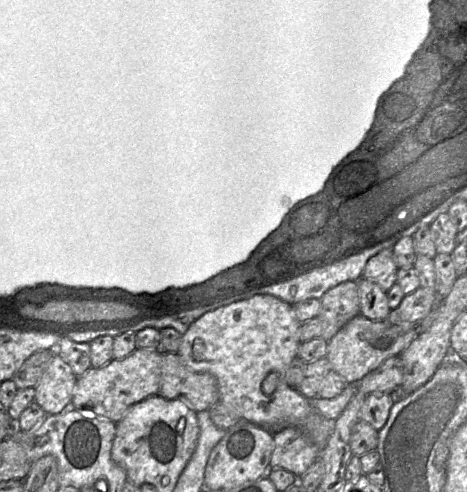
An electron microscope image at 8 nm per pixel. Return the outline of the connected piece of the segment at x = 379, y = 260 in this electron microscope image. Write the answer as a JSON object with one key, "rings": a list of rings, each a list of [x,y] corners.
{"rings":[[[385,249],[368,260],[362,278],[379,285],[387,292],[397,283],[398,270],[393,249]]]}

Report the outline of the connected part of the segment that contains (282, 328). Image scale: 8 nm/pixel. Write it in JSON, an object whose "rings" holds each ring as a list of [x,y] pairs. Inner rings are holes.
{"rings":[[[254,296],[201,316],[182,335],[177,353],[192,371],[214,376],[219,402],[236,410],[241,420],[272,433],[296,427],[315,446],[324,449],[336,420],[321,416],[309,399],[285,382],[287,368],[297,357],[301,344],[301,324],[293,305],[273,296]],[[270,373],[278,374],[278,384],[271,395],[265,395],[261,386]]]}

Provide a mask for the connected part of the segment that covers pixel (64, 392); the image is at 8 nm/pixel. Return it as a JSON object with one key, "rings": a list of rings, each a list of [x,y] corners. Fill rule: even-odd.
{"rings":[[[56,353],[35,388],[35,402],[46,415],[59,414],[70,408],[77,376]]]}

